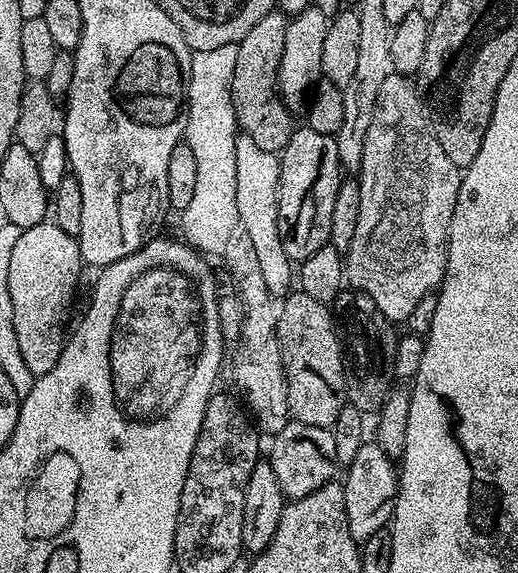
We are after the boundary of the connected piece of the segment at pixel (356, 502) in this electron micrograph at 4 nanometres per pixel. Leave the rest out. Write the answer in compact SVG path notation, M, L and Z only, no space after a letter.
M376 441L363 442L360 453L352 459L345 468L344 501L346 502L346 516L348 529L352 537L365 541L372 537L372 533L383 530L393 520L394 502L398 500L399 468L395 460L390 458Z

